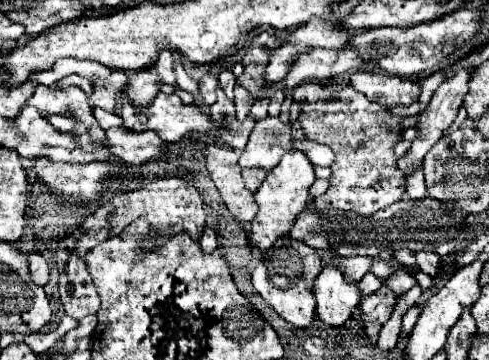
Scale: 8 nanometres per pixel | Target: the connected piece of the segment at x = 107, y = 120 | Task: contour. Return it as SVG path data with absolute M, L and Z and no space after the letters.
M93 109L93 115L97 119L97 123L101 125L101 129L111 129L111 127L121 127L123 125L123 119L117 115L117 113L107 113L103 109Z

